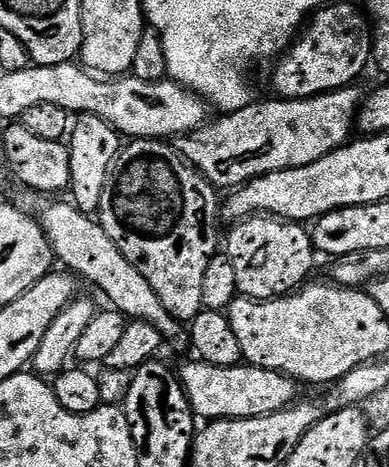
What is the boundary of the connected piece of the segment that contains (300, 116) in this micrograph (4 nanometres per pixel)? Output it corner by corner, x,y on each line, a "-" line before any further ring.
346,87
303,101
272,100
254,100
239,111
218,116
218,121
182,133
175,141
177,152
221,191
275,171
307,167
350,140
363,93
357,87

